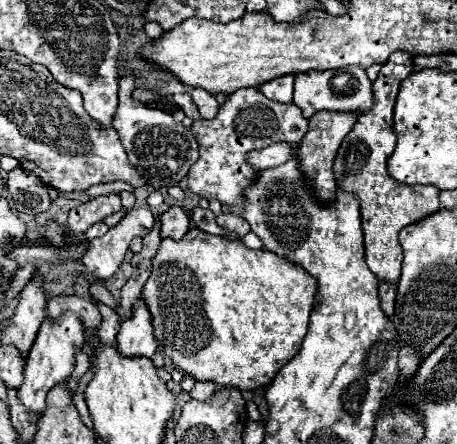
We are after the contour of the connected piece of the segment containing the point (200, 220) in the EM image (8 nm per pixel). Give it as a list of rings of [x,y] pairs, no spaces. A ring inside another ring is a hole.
[[[196,207],[191,215],[191,226],[197,227],[209,234],[224,236],[228,239],[237,239],[238,236],[229,232],[216,223],[216,217],[210,209]]]

